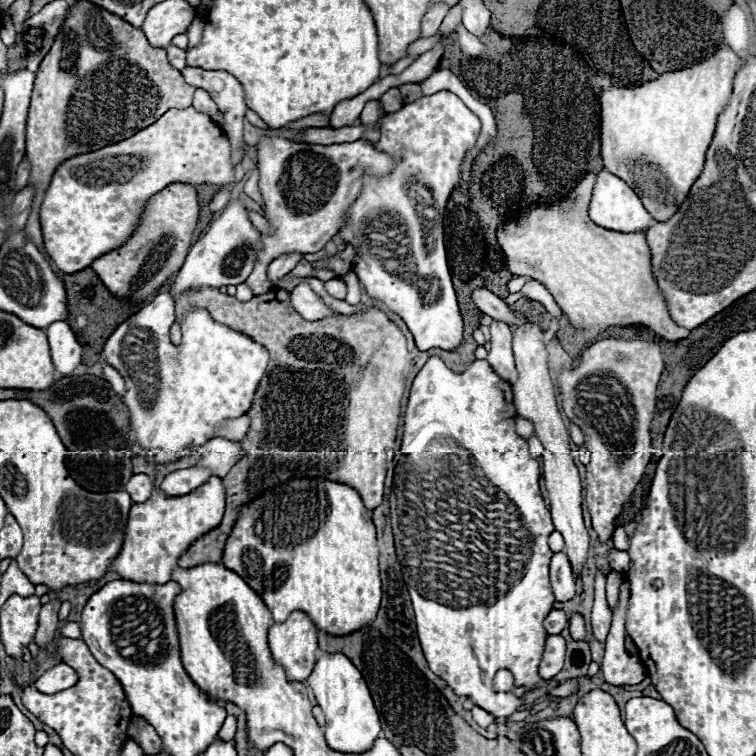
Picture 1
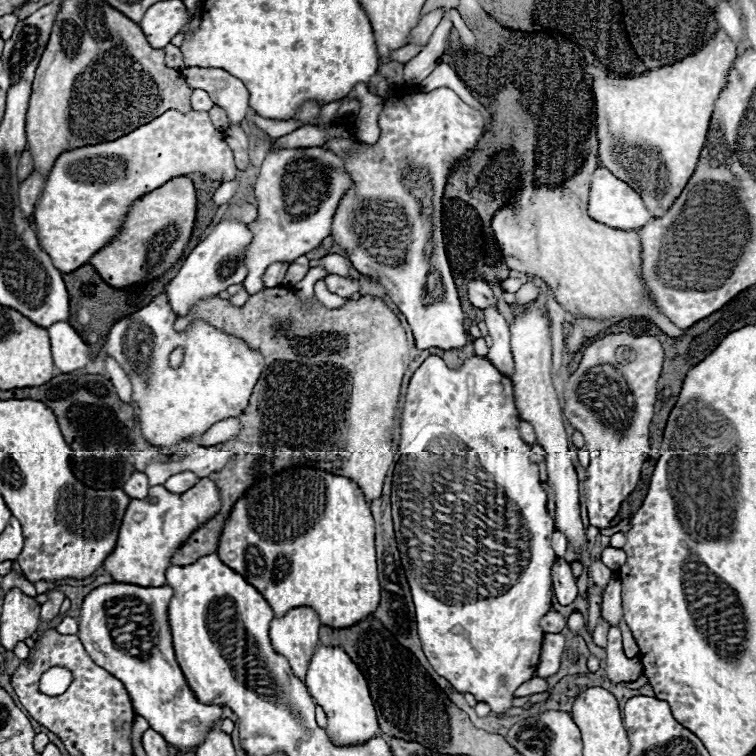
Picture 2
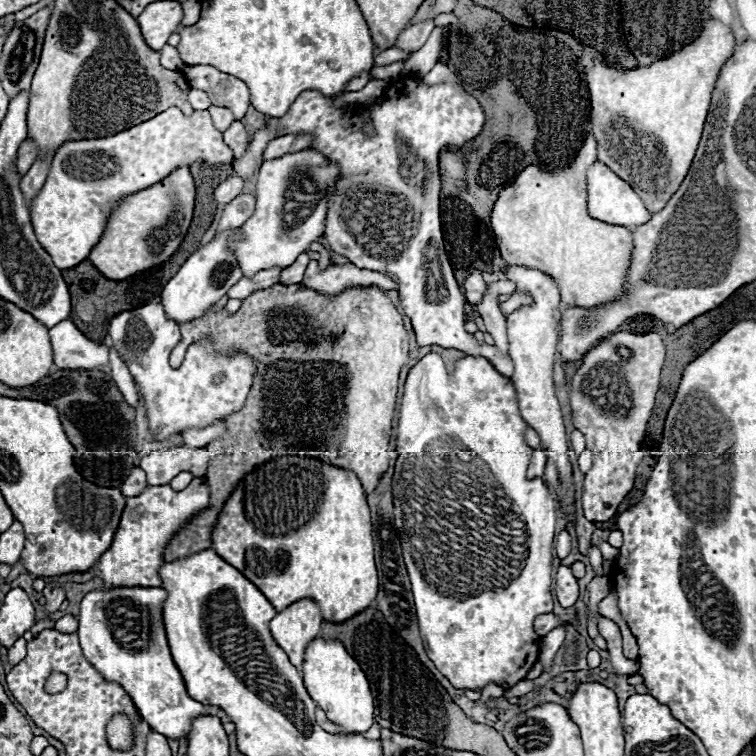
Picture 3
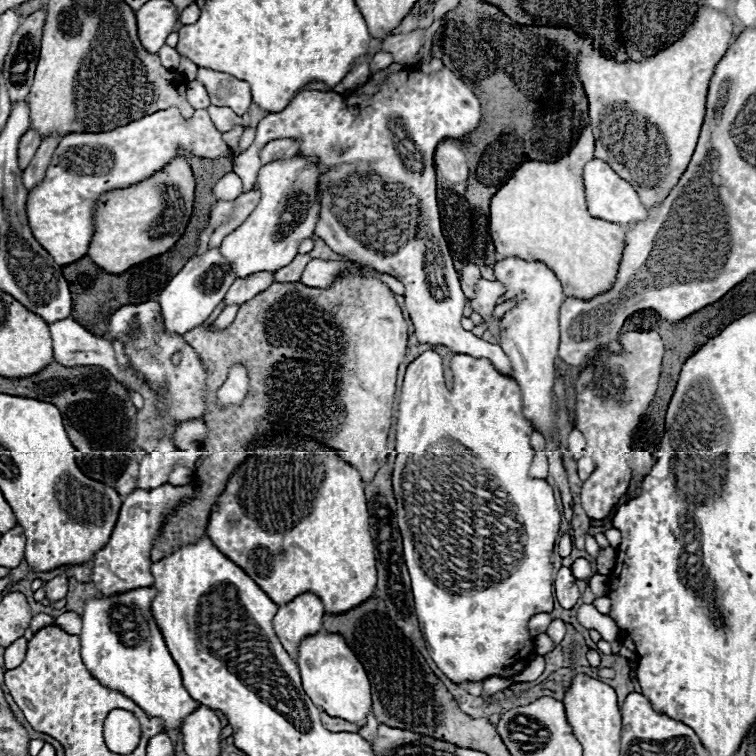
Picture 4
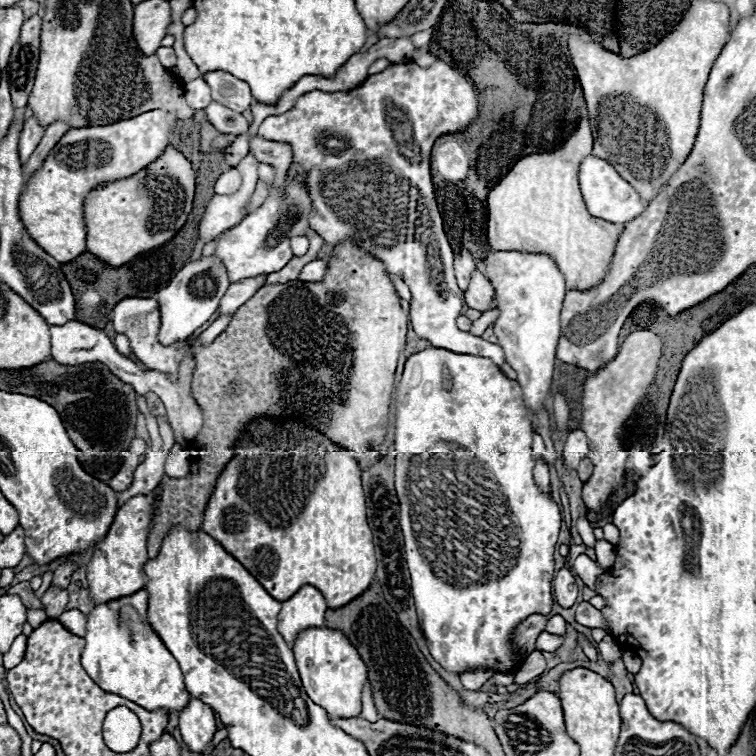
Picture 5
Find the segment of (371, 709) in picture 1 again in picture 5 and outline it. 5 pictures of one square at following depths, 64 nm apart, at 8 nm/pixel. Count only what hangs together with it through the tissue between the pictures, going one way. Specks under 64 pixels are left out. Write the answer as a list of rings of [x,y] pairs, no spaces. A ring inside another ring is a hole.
[[[326,626],[306,628],[298,632],[292,650],[304,690],[312,698],[312,702],[324,706],[330,716],[352,718],[360,712],[362,688],[366,684],[366,666],[360,660],[356,648],[340,630],[332,630]]]

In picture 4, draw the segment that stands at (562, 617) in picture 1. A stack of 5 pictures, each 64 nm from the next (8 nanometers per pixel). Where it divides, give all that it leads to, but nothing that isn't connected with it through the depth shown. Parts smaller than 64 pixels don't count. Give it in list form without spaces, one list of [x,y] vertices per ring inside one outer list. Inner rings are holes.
[[[536,614],[536,616],[532,616],[530,622],[528,622],[528,632],[530,632],[530,636],[538,636],[538,634],[546,632],[546,628],[548,628],[550,622],[552,622],[550,614]]]

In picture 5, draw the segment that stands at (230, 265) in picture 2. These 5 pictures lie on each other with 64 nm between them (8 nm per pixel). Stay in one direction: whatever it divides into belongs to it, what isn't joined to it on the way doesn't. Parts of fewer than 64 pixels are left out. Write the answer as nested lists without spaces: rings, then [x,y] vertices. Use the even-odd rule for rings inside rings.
[[[208,256],[196,262],[188,262],[174,278],[172,282],[156,294],[156,300],[160,304],[160,330],[158,330],[158,340],[162,346],[172,346],[186,342],[214,312],[228,290],[228,274],[224,270],[224,264],[216,256]]]

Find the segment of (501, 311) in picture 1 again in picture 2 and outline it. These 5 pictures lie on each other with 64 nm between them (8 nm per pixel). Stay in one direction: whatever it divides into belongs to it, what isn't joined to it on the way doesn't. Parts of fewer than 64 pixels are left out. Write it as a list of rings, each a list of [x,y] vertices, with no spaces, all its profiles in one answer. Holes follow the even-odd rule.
[[[474,278],[468,282],[468,298],[476,308],[484,308],[484,306],[496,306],[496,298],[494,292],[490,290],[490,286],[486,284],[486,280]]]

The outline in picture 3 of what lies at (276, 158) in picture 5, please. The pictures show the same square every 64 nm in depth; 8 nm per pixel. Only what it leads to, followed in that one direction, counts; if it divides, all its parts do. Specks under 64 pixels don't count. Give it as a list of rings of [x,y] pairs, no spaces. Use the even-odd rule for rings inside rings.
[[[288,134],[288,136],[274,138],[264,150],[264,160],[272,160],[272,158],[278,158],[284,154],[294,154],[294,152],[306,150],[308,144],[310,144],[310,136],[306,136],[306,134],[296,134],[296,136]]]

